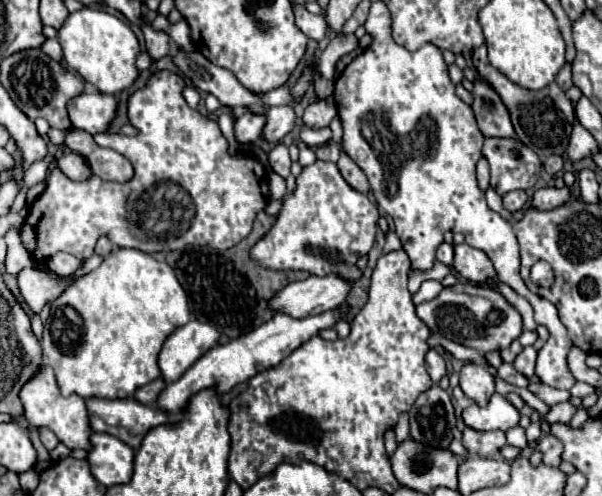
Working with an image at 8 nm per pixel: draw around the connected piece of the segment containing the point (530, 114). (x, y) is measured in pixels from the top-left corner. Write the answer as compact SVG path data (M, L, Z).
M485 44L473 50L473 64L475 64L479 76L485 82L489 82L497 90L497 94L503 98L505 106L511 112L513 128L525 146L535 150L535 154L539 154L541 160L551 154L563 154L567 150L569 138L571 138L571 126L573 126L573 104L567 100L565 92L557 86L557 82L551 82L543 90L521 88L519 84L511 82L503 72L499 72L497 68L493 68L489 64Z

